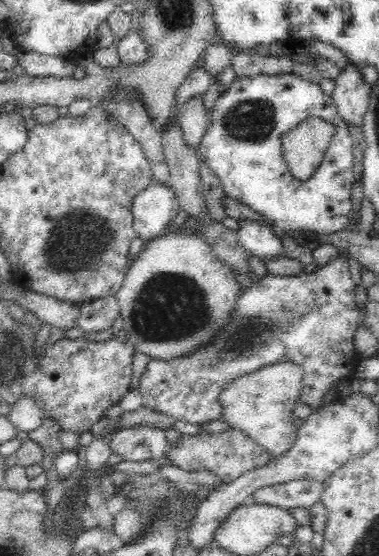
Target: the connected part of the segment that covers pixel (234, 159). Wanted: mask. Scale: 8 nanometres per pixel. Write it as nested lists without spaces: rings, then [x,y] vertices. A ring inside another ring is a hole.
[[[276,72],[276,75],[256,75],[236,79],[227,90],[216,100],[212,106],[209,124],[204,136],[198,142],[197,154],[199,162],[208,166],[216,175],[218,183],[222,183],[225,196],[240,201],[254,212],[260,213],[262,222],[272,227],[274,235],[281,238],[283,234],[291,235],[294,231],[304,235],[329,235],[345,229],[350,223],[350,188],[353,184],[355,173],[353,157],[353,140],[349,133],[350,128],[332,101],[331,96],[326,96],[320,89],[319,83],[301,79],[295,73]],[[309,116],[320,117],[334,125],[335,136],[324,153],[320,166],[312,173],[308,180],[298,180],[292,176],[288,163],[284,160],[282,135],[299,122]]]

